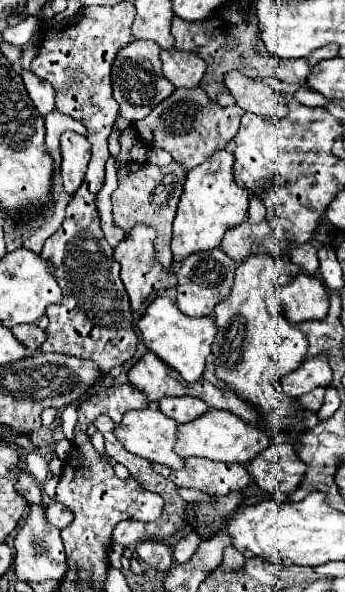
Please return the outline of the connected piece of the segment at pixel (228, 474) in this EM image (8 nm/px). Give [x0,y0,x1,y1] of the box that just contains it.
[152,458,252,496]

